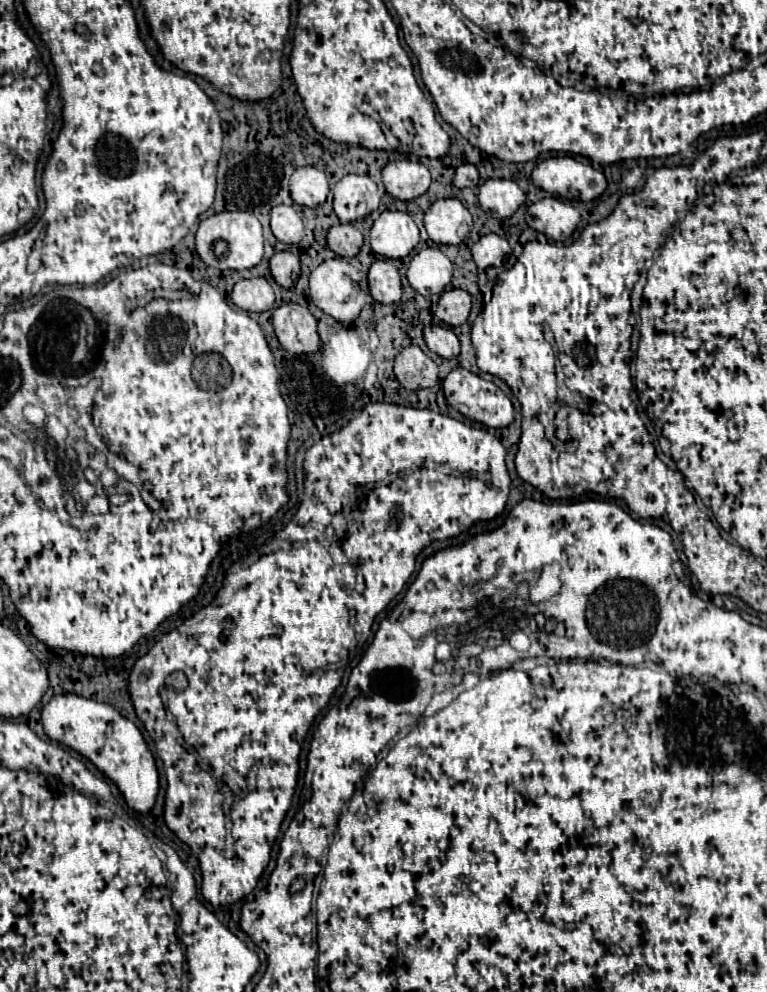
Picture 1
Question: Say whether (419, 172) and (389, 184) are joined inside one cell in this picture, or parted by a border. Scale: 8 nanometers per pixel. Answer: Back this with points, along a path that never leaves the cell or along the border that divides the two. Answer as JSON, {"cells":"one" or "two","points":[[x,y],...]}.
{"cells":"one","points":[[405,175]]}

